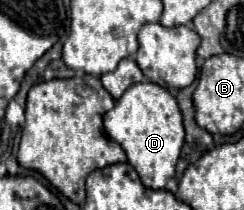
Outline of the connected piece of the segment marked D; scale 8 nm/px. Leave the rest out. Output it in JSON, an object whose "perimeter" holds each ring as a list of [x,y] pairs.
{"perimeter":[[[156,82],[132,84],[124,92],[116,106],[106,112],[104,128],[110,138],[114,138],[126,152],[128,162],[138,172],[144,186],[160,190],[166,186],[168,178],[174,176],[174,168],[184,144],[184,122],[178,106],[178,98],[164,86]]]}

